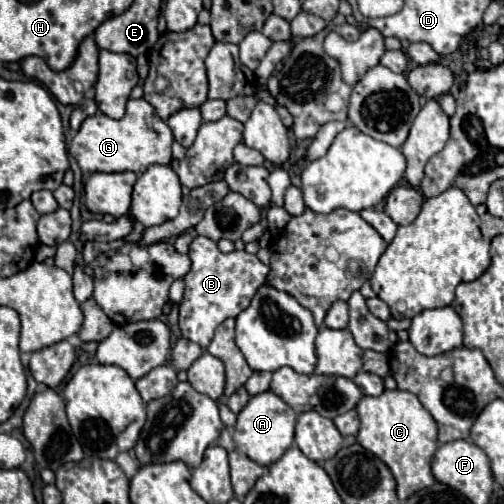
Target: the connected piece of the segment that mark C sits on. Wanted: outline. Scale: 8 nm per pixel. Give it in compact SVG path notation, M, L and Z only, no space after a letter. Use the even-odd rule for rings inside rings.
M398 389L384 391L380 397L366 395L358 403L356 411L360 415L360 431L356 435L356 441L390 467L398 485L396 491L400 501L434 483L430 463L434 451L438 449L438 429L436 421L432 415L428 415L428 411L424 411L416 395Z

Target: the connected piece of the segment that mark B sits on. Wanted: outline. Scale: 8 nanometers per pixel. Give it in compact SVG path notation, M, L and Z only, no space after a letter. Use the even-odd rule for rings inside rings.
M200 235L194 237L188 255L192 261L192 269L184 277L186 289L180 303L180 329L186 339L206 349L214 337L216 327L228 317L238 317L250 305L252 297L266 283L268 265L246 251L222 253L214 241Z

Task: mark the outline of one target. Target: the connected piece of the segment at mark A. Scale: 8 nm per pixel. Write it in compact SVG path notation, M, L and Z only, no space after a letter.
M264 391L260 395L250 397L244 411L238 413L238 423L234 427L236 429L234 441L236 441L238 451L244 451L250 459L256 459L256 463L272 465L292 445L294 425L296 425L296 413L292 411L292 407L288 407L276 393Z

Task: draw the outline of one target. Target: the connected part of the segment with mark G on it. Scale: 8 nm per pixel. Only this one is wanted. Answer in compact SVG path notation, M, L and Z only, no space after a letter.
M128 99L126 115L118 121L104 113L88 117L70 143L70 155L78 161L80 169L88 173L144 173L154 163L168 165L172 161L172 141L174 135L168 123L158 117L146 99Z

